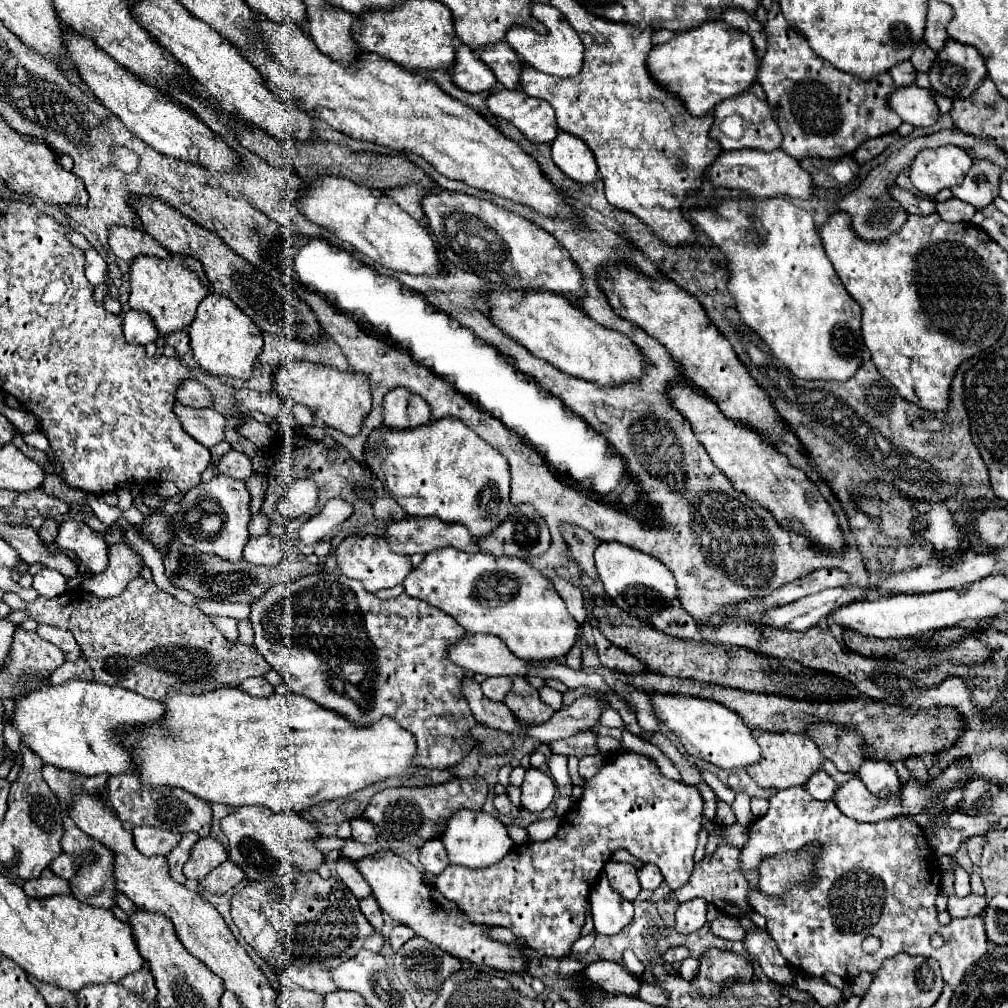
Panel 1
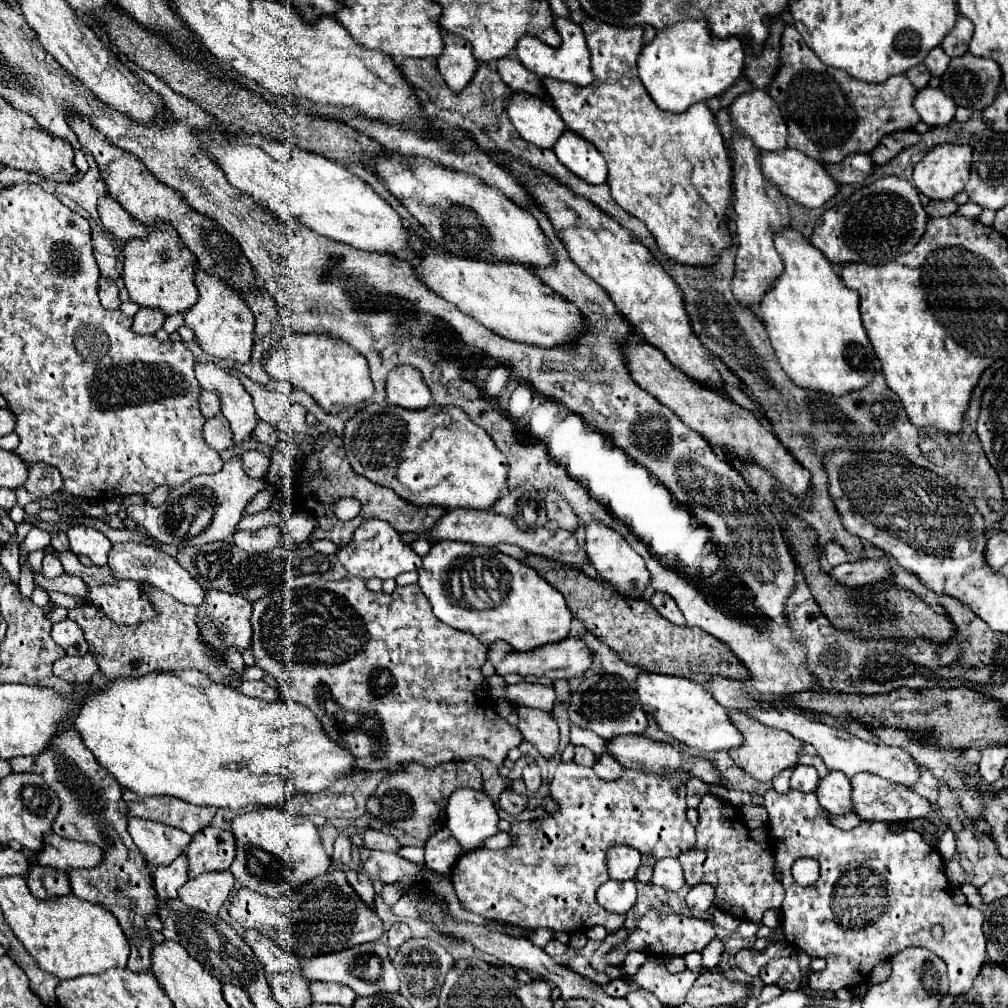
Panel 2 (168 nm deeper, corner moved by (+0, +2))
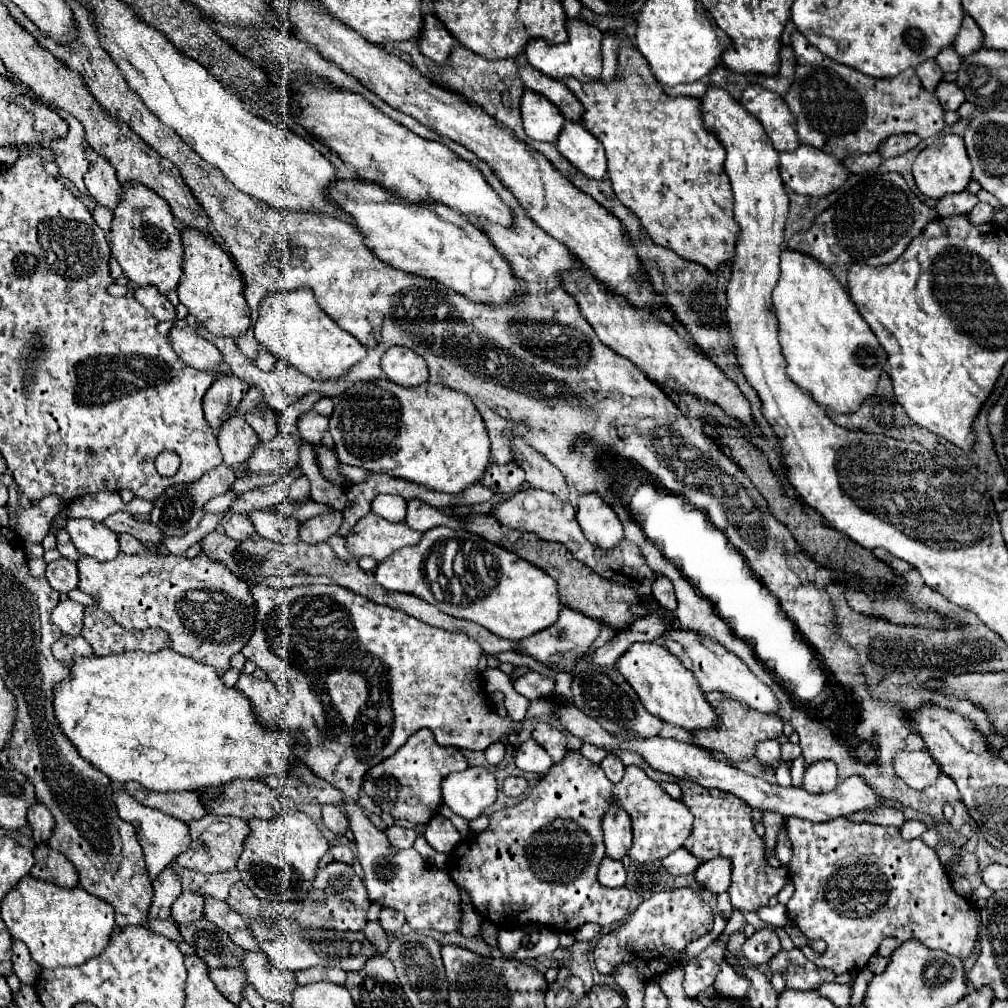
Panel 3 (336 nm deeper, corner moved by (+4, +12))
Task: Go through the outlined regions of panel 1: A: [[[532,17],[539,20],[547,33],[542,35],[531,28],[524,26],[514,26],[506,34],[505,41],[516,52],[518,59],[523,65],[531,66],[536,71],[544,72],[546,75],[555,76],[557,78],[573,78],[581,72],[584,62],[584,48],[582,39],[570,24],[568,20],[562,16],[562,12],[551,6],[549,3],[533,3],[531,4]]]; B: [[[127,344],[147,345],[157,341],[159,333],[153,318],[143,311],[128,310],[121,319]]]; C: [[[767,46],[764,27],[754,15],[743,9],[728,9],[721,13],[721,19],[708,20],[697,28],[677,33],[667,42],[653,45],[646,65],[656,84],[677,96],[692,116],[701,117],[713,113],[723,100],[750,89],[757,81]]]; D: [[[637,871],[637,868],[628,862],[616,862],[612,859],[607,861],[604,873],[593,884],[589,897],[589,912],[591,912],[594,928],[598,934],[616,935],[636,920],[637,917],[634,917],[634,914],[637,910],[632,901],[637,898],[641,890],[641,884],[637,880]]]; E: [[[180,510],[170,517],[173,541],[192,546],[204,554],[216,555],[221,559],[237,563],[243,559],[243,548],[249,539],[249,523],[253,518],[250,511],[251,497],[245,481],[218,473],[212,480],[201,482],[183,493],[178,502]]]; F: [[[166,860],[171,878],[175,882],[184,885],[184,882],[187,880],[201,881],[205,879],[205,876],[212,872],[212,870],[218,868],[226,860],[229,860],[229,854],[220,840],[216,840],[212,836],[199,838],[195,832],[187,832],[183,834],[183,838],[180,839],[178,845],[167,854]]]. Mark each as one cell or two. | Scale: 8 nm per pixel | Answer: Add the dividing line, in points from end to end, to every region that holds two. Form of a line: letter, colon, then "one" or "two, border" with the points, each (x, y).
A: one
B: one
C: two, border (720, 19), (742, 30), (751, 39), (755, 54), (760, 59)
D: two, border (604, 872), (607, 881), (626, 899), (631, 901)
E: one
F: two, border (199, 838), (189, 849), (189, 856), (182, 866), (182, 873), (187, 879)

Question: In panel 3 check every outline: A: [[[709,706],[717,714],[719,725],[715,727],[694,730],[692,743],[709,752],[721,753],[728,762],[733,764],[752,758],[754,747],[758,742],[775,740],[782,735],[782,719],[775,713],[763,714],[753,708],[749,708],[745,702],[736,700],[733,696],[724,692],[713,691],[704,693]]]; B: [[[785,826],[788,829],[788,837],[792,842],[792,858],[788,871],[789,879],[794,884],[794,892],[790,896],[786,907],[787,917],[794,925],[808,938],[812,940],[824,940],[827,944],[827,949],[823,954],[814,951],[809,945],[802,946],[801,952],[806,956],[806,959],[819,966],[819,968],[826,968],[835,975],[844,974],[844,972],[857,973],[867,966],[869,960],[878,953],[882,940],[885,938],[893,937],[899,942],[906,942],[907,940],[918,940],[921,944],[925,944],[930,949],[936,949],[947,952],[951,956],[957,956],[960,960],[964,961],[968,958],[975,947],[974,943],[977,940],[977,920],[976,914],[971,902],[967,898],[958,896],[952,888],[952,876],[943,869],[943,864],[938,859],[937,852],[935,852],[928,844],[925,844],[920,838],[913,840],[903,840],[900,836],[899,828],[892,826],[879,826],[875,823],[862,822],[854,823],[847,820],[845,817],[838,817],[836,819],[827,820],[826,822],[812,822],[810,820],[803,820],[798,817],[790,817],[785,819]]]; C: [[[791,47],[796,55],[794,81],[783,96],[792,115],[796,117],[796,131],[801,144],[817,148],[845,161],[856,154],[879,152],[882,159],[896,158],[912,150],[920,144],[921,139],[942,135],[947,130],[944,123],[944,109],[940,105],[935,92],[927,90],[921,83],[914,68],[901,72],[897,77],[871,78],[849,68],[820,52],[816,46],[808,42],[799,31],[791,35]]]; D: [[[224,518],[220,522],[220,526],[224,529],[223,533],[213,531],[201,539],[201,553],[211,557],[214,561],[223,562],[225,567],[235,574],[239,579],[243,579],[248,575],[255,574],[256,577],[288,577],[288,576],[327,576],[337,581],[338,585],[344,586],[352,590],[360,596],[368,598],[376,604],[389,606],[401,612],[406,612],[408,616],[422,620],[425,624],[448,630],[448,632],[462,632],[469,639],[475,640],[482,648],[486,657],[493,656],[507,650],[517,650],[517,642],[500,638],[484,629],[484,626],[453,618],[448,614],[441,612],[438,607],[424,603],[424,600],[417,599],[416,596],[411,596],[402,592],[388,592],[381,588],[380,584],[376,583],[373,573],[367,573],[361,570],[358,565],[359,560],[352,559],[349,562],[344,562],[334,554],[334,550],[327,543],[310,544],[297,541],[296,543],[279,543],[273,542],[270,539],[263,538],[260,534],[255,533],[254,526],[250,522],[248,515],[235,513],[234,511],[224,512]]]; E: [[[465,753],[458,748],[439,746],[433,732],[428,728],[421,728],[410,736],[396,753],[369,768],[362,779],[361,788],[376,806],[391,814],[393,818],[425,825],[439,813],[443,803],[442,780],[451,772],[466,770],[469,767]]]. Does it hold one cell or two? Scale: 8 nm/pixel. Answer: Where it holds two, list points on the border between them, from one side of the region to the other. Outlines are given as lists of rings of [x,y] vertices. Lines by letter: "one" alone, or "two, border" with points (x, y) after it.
A: one
B: one
C: two, border (921, 138), (911, 132), (895, 133), (888, 136), (878, 146), (878, 150)
D: two, border (223, 533), (238, 540), (254, 533)
E: one

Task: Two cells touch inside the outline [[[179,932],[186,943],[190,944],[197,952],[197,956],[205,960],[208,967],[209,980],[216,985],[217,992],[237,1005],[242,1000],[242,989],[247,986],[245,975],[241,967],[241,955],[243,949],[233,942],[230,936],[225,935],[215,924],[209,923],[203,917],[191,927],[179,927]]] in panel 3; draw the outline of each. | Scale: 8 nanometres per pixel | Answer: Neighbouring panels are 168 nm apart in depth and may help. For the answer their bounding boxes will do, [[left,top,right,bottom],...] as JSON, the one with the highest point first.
[[179,917,243,969],[208,968,247,1005]]

